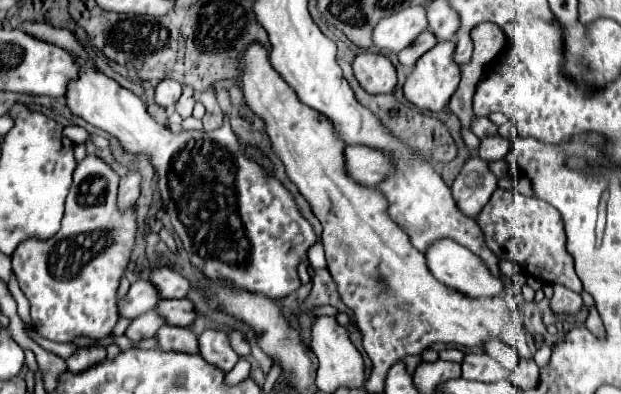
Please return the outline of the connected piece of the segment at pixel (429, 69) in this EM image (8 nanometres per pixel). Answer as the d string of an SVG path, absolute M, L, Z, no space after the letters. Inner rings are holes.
M443 41L443 43L437 43L433 49L429 49L425 55L421 55L417 59L411 75L407 77L407 81L403 85L405 99L409 103L413 103L417 109L437 113L449 103L451 95L455 93L455 89L459 85L459 65L453 61L453 51L455 51L455 43Z

